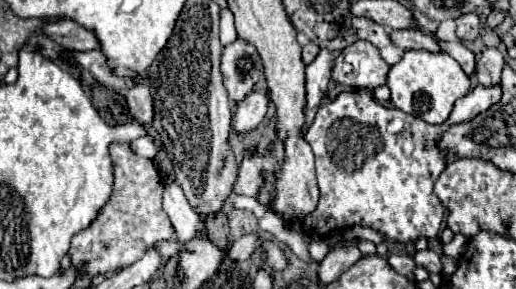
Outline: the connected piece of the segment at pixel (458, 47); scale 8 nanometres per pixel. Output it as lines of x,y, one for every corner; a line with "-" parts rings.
433,35
433,39
439,43
439,47
441,47
445,53
449,53
451,57
455,57
455,59
459,61
459,65
463,67
463,71
465,71
467,75
471,75
471,73
475,71
475,55
473,55
461,41
441,41
441,39
437,39
435,35

